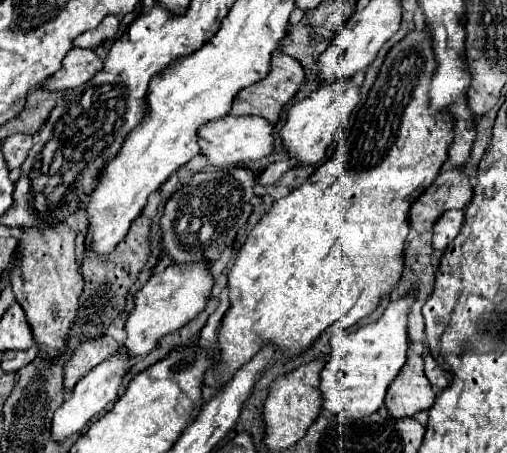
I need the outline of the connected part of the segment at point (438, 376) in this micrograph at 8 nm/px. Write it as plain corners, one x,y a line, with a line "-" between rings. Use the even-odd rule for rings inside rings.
430,351
424,353
424,373
430,379
434,391
442,391
444,387
448,387
448,381
452,379
452,375
448,375
448,371
444,371
430,355

